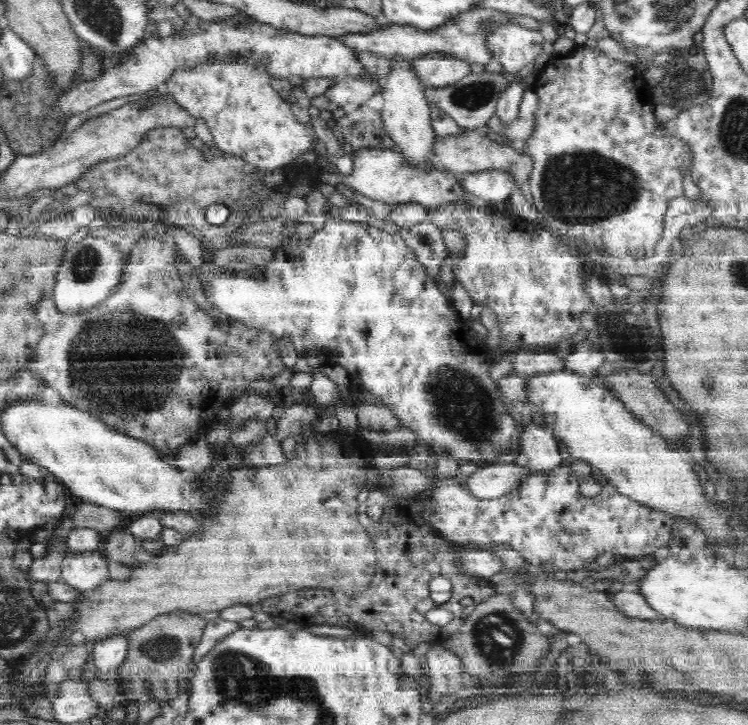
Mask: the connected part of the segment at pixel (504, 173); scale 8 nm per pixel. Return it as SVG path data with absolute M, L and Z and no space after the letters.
M504 167L463 173L459 178L477 206L482 205L484 201L508 200L516 186L512 171Z

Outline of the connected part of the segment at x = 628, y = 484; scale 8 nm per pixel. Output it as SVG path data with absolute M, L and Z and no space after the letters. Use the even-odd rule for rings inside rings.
M563 369L533 375L525 388L528 401L542 414L557 442L566 446L569 456L598 468L620 494L669 516L690 518L710 538L730 538L732 530L728 528L724 506L720 508L704 498L698 476L692 472L690 453L668 444L664 437L639 422L613 392L600 386L597 376Z

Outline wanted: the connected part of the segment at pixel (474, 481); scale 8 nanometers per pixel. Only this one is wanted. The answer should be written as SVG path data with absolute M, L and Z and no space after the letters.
M492 463L476 469L466 480L466 489L476 498L498 498L512 492L532 472L514 463Z

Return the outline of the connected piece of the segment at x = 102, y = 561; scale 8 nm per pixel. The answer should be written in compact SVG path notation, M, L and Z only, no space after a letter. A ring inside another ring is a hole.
M100 550L72 552L62 560L60 580L78 590L95 589L110 579L108 560Z

